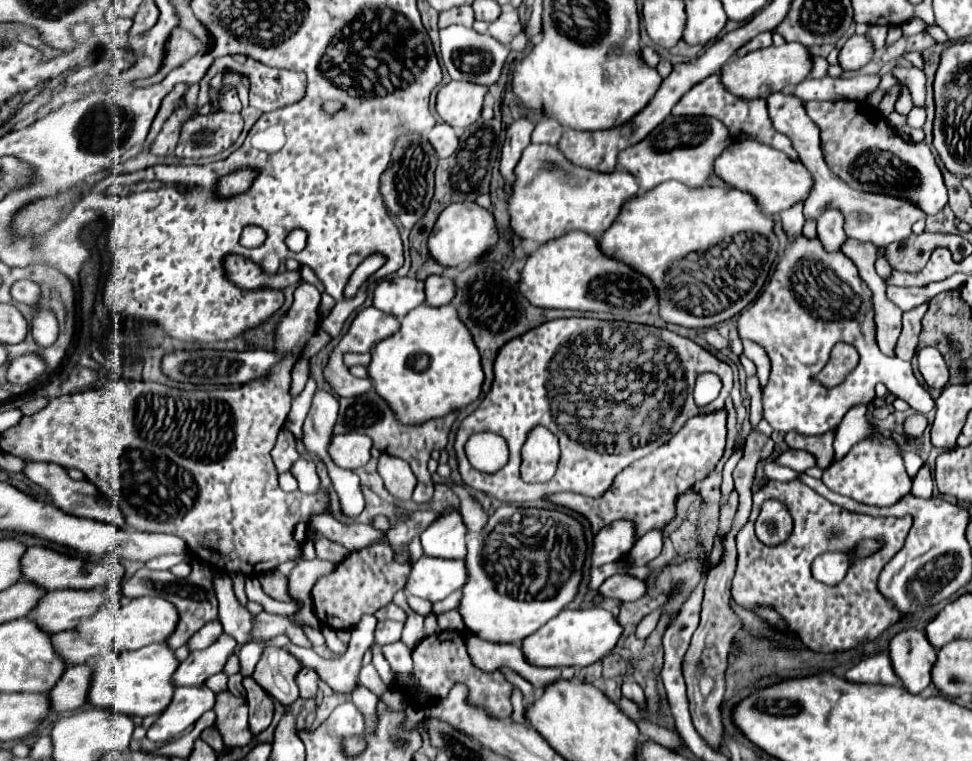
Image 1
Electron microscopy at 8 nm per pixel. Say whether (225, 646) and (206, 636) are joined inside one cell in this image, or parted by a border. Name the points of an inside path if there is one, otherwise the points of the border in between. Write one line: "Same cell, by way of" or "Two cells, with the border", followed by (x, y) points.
Two cells, with the border (190, 651), (204, 650), (206, 647), (212, 646), (213, 642), (216, 642), (217, 638), (219, 638), (219, 636), (222, 633), (224, 633)

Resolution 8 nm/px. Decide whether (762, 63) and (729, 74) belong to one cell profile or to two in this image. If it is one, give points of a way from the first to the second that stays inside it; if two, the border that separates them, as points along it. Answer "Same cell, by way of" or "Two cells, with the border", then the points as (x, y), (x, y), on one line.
Same cell, by way of (745, 70)

